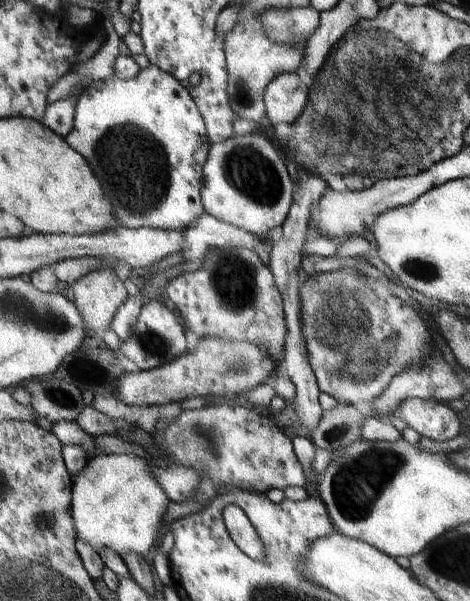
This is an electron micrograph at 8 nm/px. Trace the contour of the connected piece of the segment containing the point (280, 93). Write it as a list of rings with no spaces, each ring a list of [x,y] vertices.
[[[296,72],[276,76],[264,90],[265,122],[292,124],[308,101],[309,88]]]

